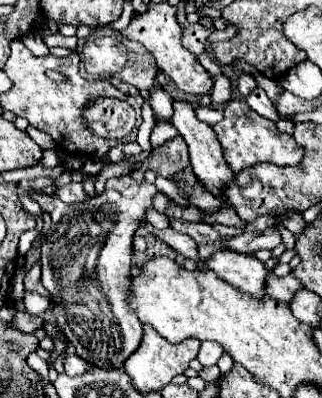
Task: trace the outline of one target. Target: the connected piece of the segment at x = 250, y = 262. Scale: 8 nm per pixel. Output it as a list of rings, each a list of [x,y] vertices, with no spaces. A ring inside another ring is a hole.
[[[217,250],[209,260],[205,260],[205,266],[213,270],[221,280],[229,282],[245,294],[265,296],[263,280],[269,270],[253,256],[237,254],[231,250]]]

